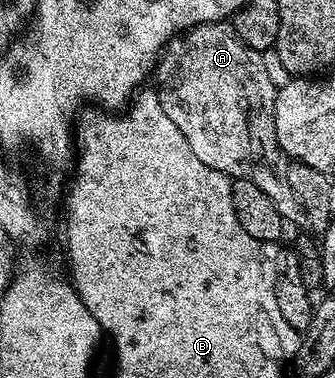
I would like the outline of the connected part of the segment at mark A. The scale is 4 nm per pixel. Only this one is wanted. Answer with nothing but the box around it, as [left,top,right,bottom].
[153,20,307,226]

